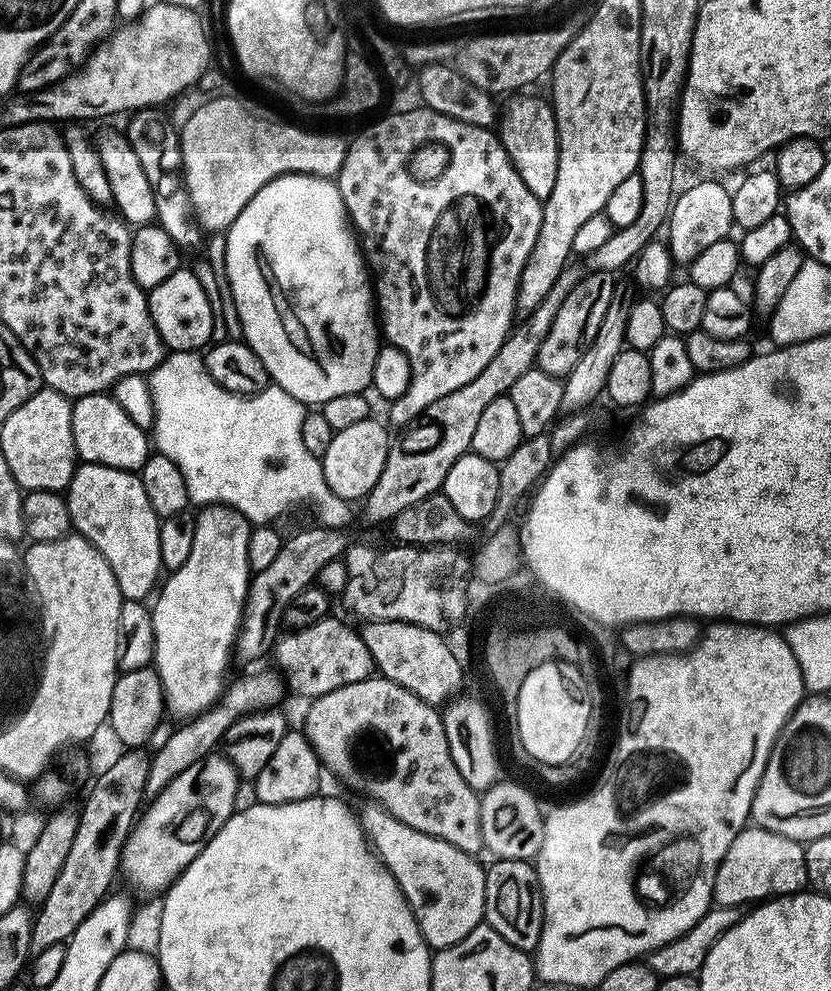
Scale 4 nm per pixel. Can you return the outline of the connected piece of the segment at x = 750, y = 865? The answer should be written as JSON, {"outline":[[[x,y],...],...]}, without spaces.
{"outline":[[[746,826],[734,838],[734,842],[730,842],[726,854],[720,860],[712,891],[715,903],[720,906],[752,906],[769,898],[790,896],[805,891],[808,871],[804,850],[805,845],[801,841],[774,834],[765,828]]]}

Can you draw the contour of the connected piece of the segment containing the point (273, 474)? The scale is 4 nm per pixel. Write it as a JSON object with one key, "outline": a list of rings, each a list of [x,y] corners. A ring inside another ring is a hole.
{"outline":[[[199,351],[173,352],[148,376],[154,398],[156,422],[154,444],[159,455],[170,458],[186,478],[188,499],[196,506],[224,504],[242,513],[253,525],[267,525],[275,516],[295,504],[322,504],[329,497],[322,460],[310,454],[302,442],[302,422],[306,413],[300,403],[284,388],[269,386],[250,396],[227,392],[204,366]]]}

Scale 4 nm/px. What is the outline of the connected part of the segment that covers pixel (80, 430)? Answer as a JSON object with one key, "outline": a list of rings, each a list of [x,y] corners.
{"outline":[[[112,394],[79,397],[72,404],[72,433],[77,457],[86,464],[101,464],[136,472],[150,455],[149,433],[130,422],[130,414],[118,406]]]}

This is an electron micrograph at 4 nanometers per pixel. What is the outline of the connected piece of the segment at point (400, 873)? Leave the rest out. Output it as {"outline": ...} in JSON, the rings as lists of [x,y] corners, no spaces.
{"outline":[[[368,802],[358,819],[369,845],[398,882],[429,949],[454,946],[482,923],[486,872],[475,855],[411,828],[375,802]]]}

